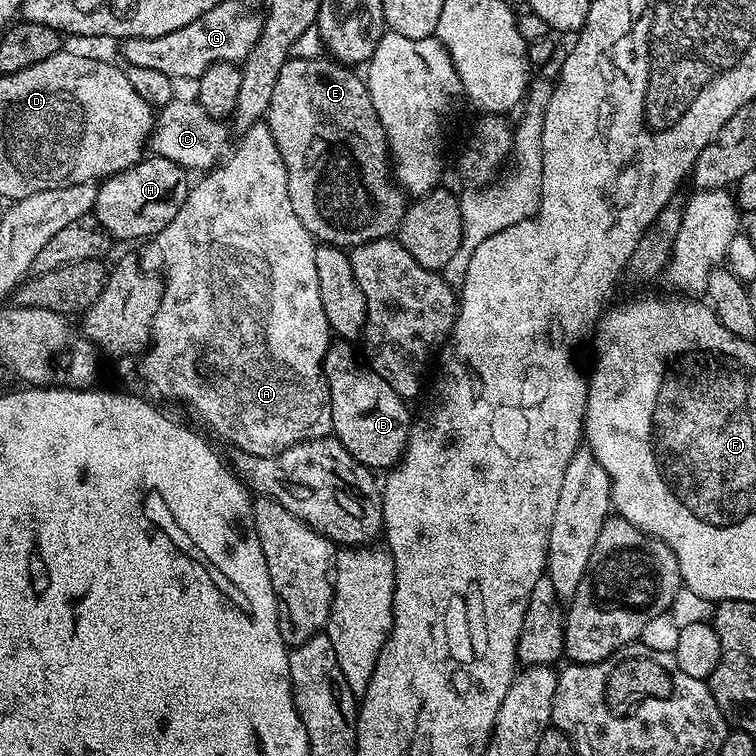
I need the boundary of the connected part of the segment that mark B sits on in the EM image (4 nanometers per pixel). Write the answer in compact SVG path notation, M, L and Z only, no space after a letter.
M339 338L329 343L324 355L324 381L328 383L332 407L332 432L340 445L356 459L373 470L391 470L400 463L408 445L409 405L387 382L382 382L367 363L356 361L351 343Z

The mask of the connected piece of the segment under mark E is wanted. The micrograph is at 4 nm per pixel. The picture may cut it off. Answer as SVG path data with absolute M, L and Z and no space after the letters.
M289 58L278 74L264 119L278 146L278 154L282 154L282 162L286 162L290 206L298 214L298 222L321 245L345 250L395 237L406 207L405 193L394 183L382 122L375 113L365 81L352 72L355 71L351 67L331 58Z

